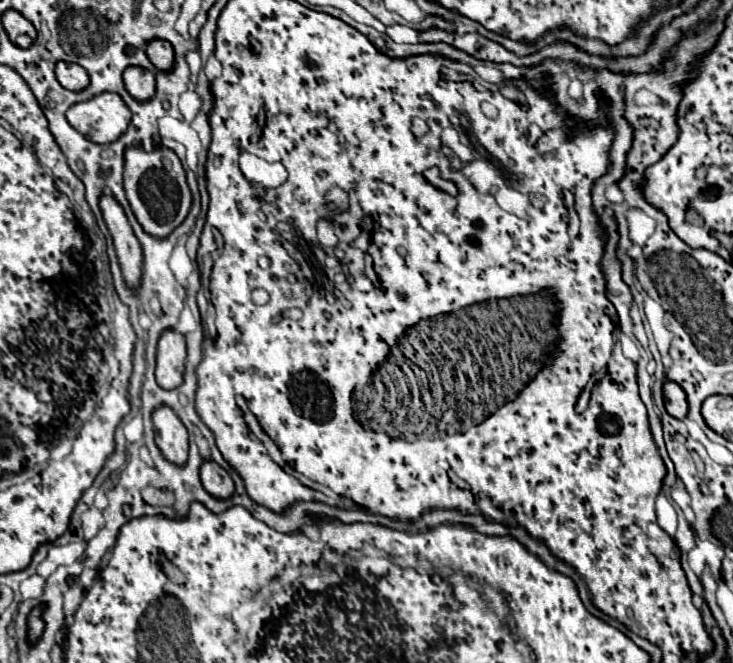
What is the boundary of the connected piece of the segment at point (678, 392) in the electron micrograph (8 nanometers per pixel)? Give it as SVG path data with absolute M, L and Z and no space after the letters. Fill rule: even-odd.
M666 382L662 386L664 392L664 404L666 404L666 412L678 420L684 420L688 414L688 406L686 406L686 394L684 390L676 384L676 382Z

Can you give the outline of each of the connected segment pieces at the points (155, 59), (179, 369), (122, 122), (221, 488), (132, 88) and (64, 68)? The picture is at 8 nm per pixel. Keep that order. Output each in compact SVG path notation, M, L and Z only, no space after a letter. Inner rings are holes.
M154 40L148 44L146 54L150 62L160 70L160 72L170 72L174 66L174 48L170 42L164 40Z
M166 330L158 342L156 382L164 390L174 390L184 382L186 342L176 330Z
M98 94L88 102L80 102L68 108L66 118L72 128L90 138L96 144L116 142L128 128L130 110L118 98L118 94Z
M204 462L200 474L202 474L204 490L214 498L226 500L234 494L234 482L230 474L224 468L220 468L216 462Z
M130 66L130 70L126 70L124 86L126 86L128 94L138 102L150 100L154 96L154 92L156 92L154 74L148 72L148 70L138 70L136 66Z
M58 62L56 64L56 76L58 76L58 82L66 90L72 90L72 92L80 92L90 84L88 72L82 66L70 64L70 62Z

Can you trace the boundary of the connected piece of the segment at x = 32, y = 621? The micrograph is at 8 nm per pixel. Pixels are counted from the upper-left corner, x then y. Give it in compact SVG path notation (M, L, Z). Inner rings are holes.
M34 608L30 612L30 618L28 618L28 626L30 626L30 640L36 642L44 631L45 624L42 618L38 618L38 608Z

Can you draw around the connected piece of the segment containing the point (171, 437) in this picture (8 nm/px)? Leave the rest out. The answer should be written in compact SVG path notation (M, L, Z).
M160 406L154 410L152 420L156 432L154 440L162 456L176 466L184 466L188 458L188 432L182 422L178 422L178 416L168 406Z

